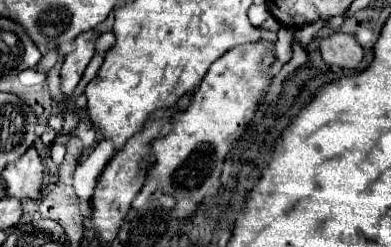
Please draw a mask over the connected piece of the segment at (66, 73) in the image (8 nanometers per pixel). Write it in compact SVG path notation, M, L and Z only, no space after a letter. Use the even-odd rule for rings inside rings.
M81 33L75 39L75 43L77 43L77 49L65 57L65 63L61 69L61 91L65 97L69 97L73 93L73 89L77 87L77 83L83 77L85 67L89 65L91 57L95 53L95 45L87 41L87 33Z

